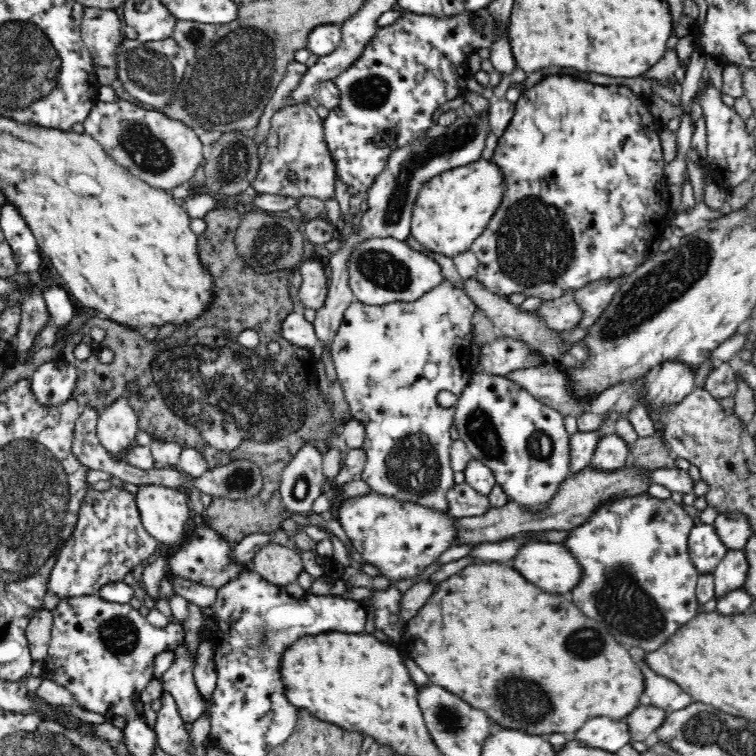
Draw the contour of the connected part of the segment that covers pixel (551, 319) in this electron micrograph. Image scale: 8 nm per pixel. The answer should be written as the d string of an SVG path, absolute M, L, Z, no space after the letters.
M557 298L551 301L544 301L532 313L536 313L540 317L540 321L544 321L550 329L574 330L580 320L582 320L582 309L574 303L574 300L562 300Z

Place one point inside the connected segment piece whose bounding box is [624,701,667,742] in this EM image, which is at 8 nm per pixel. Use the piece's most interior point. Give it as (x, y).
(646, 719)

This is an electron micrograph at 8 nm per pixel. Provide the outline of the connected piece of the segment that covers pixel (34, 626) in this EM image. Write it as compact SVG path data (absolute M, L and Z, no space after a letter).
M38 610L26 627L26 636L34 661L46 660L48 646L52 636L53 615L49 610Z

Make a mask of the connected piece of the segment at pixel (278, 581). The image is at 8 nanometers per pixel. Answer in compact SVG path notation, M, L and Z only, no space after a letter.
M271 542L251 559L252 570L272 585L284 587L298 581L304 566L299 553L285 545Z

